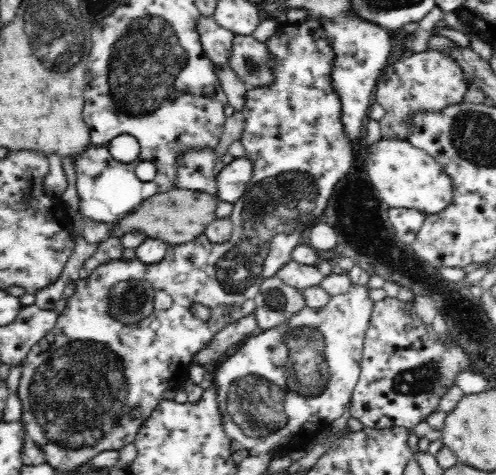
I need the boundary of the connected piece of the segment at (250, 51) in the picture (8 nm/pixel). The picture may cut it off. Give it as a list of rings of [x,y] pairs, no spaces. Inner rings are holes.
[[[234,33],[228,62],[248,87],[269,84],[272,80],[272,71],[268,70],[268,49],[252,35]]]

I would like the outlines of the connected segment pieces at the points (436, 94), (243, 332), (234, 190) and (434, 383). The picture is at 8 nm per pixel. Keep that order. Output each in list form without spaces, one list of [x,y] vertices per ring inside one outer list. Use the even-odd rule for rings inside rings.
[[[426,48],[422,52],[412,53],[406,58],[389,65],[383,70],[376,86],[376,102],[384,107],[385,115],[379,121],[381,136],[399,137],[400,140],[408,139],[404,120],[410,113],[417,109],[444,108],[448,104],[464,101],[464,92],[469,88],[462,69],[456,62],[448,58],[446,53]]]
[[[255,313],[249,314],[236,322],[227,324],[212,336],[208,345],[202,348],[194,357],[191,364],[208,364],[226,355],[228,349],[236,347],[258,329]]]
[[[242,156],[224,165],[217,175],[217,194],[219,200],[232,203],[246,192],[253,176],[253,164],[248,156]]]
[[[385,297],[373,304],[361,373],[349,404],[350,416],[368,428],[396,426],[411,430],[437,410],[442,394],[454,385],[456,374],[469,368],[468,360],[456,344],[439,344],[432,324],[425,325],[418,315],[408,315],[404,301]]]

